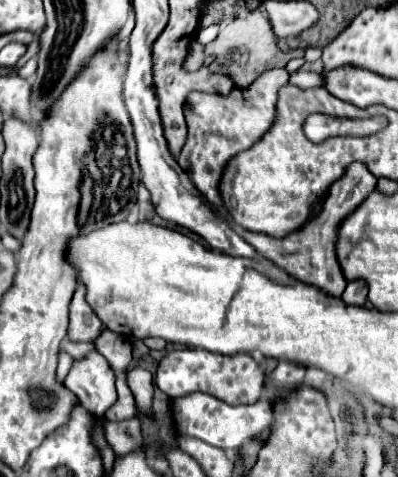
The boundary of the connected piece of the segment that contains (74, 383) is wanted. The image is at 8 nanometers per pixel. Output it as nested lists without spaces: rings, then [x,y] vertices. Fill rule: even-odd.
[[[91,352],[87,358],[73,362],[65,386],[77,394],[81,406],[91,414],[107,412],[117,402],[115,374],[99,352]]]

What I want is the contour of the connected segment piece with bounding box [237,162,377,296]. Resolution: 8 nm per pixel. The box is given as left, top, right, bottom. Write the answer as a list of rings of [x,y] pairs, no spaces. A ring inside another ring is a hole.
[[[355,162],[347,168],[345,176],[339,178],[329,188],[325,206],[319,212],[319,216],[313,218],[309,224],[305,224],[301,230],[297,230],[289,236],[283,236],[283,238],[253,234],[253,232],[247,232],[247,230],[237,230],[237,232],[257,250],[257,254],[275,262],[279,268],[283,268],[291,276],[299,278],[301,282],[309,282],[313,286],[319,286],[331,296],[341,296],[345,286],[347,286],[347,280],[343,276],[341,264],[337,262],[337,250],[335,250],[337,248],[337,226],[341,226],[341,222],[353,210],[357,210],[357,206],[361,206],[361,202],[367,198],[367,194],[373,192],[375,184],[377,184],[377,178],[373,174],[369,174],[369,170],[363,164]]]

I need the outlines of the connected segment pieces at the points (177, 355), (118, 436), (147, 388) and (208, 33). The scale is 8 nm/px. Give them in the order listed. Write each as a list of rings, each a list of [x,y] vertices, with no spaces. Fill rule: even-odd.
[[[185,348],[169,352],[157,368],[155,384],[169,396],[185,396],[191,392],[211,394],[231,406],[253,404],[259,400],[263,390],[263,372],[249,354],[213,354],[201,348]]]
[[[133,417],[123,422],[105,422],[105,438],[115,454],[129,454],[131,438],[143,438],[139,419]]]
[[[133,368],[127,372],[127,384],[135,396],[135,404],[143,412],[151,412],[153,398],[153,374],[149,370]]]
[[[219,26],[201,28],[199,34],[197,34],[197,42],[199,42],[199,44],[209,44],[209,42],[213,42],[213,40],[217,38],[217,34],[219,34]]]

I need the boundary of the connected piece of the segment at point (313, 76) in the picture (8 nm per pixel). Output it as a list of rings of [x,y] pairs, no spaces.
[[[297,70],[291,74],[289,78],[291,84],[295,84],[297,88],[323,88],[323,74],[317,72],[305,72],[305,70]]]

